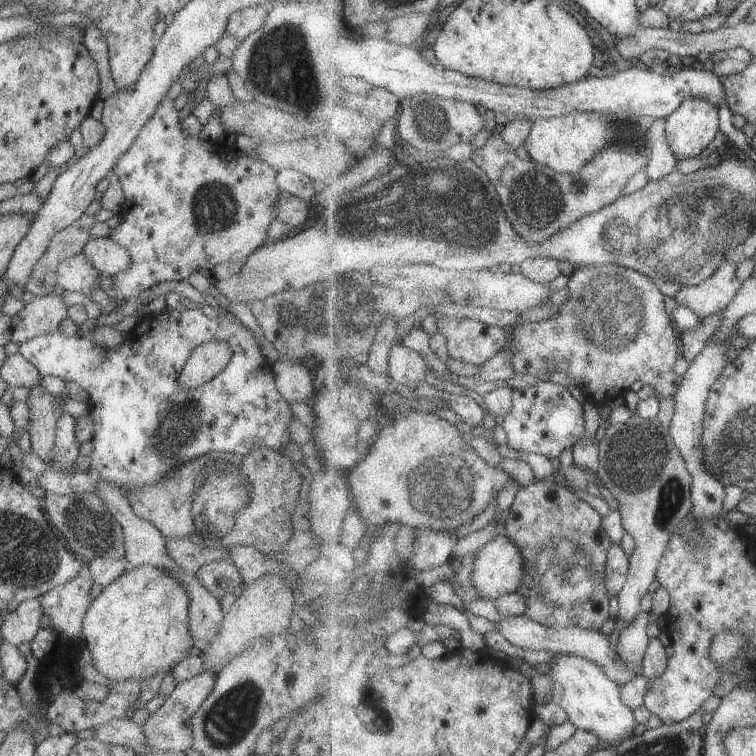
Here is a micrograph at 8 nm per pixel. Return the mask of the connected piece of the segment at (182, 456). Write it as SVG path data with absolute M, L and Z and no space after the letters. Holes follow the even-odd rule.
M199 307L184 311L165 309L160 314L145 314L125 337L125 341L113 348L96 345L90 337L70 337L58 332L38 335L20 343L19 353L39 370L42 377L59 376L66 383L75 381L83 387L89 394L88 412L95 422L91 438L94 451L90 454L91 466L88 472L58 473L47 467L43 473L36 474L37 484L44 488L46 493L94 493L98 481L110 481L127 492L128 489L159 481L178 465L210 451L244 456L260 446L281 452L279 449L282 449L286 442L308 443L306 427L298 424L292 416L291 404L278 392L273 365L262 354L255 334L242 325L236 315L228 311L209 318ZM208 341L226 341L233 354L231 359L223 371L202 386L190 390L180 388L178 375L189 354L192 354L196 346Z

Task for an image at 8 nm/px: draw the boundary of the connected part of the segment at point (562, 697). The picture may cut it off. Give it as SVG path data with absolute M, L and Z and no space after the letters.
M560 653L550 663L551 671L548 673L554 679L553 701L563 706L571 716L571 721L580 729L599 734L604 746L617 745L622 741L634 736L634 730L640 723L635 710L628 706L623 699L623 687L615 680L612 680L599 664L578 655L567 655Z

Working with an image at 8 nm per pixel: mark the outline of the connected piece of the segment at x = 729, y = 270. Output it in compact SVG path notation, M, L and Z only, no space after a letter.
M726 260L717 270L717 273L712 275L707 281L703 281L703 283L698 286L683 287L675 297L678 306L689 306L692 310L695 310L703 320L712 315L724 313L745 285L742 280L740 280L738 272L739 263L728 262Z

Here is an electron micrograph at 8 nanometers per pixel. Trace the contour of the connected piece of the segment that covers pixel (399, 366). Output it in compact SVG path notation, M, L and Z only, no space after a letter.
M398 343L391 352L391 376L397 384L404 384L412 389L416 384L425 381L428 376L429 364L425 356L409 346Z

